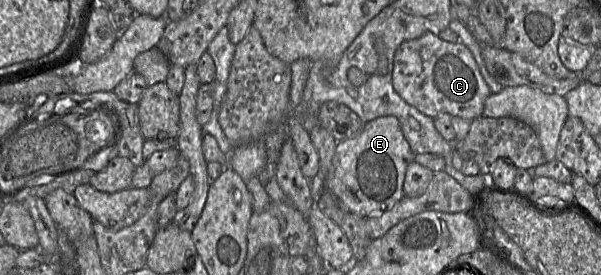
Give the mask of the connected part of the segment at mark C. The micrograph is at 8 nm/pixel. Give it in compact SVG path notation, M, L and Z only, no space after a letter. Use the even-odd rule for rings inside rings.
M432 32L401 43L394 55L392 85L407 104L431 118L449 114L472 121L483 114L484 101L491 93L471 51L461 42L444 41Z

